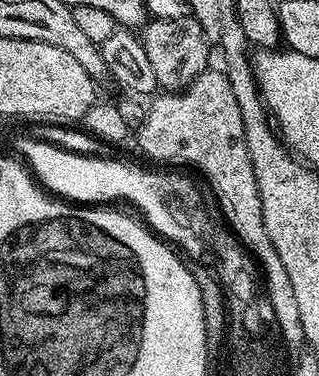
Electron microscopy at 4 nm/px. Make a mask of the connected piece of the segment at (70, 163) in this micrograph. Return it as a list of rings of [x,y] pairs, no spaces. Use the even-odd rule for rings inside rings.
[[[50,142],[46,145],[22,145],[23,152],[28,154],[32,165],[35,166],[37,182],[49,194],[60,199],[67,199],[72,203],[112,203],[116,201],[112,193],[124,193],[120,201],[128,203],[130,198],[136,197],[136,201],[140,201],[136,209],[144,214],[143,220],[161,238],[172,243],[177,240],[190,241],[185,232],[178,228],[177,223],[168,221],[168,217],[164,217],[164,205],[160,205],[160,201],[156,201],[156,193],[152,193],[152,189],[148,189],[148,181],[144,181],[144,177],[140,177],[140,173],[128,173],[128,169],[120,169],[120,159],[107,161],[104,157],[91,157],[91,155],[74,158],[57,152],[51,145]]]

